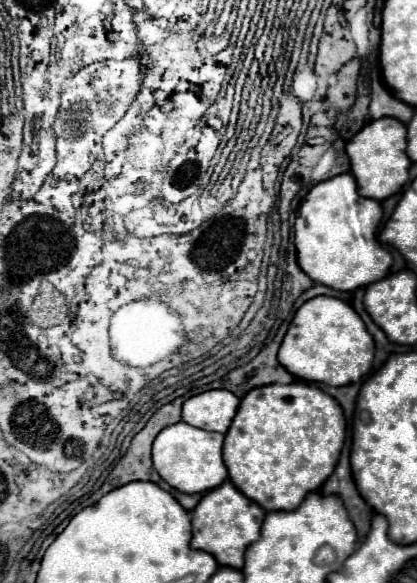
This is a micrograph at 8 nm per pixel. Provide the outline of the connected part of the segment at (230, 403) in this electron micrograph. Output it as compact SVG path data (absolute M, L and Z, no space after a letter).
M209 390L197 394L183 404L183 422L225 434L239 408L239 398L229 390Z

